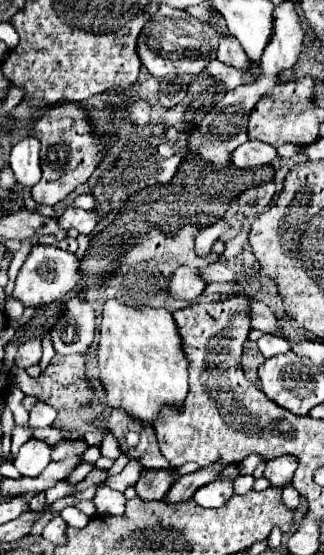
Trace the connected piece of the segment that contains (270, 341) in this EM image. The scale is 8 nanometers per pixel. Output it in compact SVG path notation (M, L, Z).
M264 334L256 344L258 344L260 352L264 354L264 358L272 358L272 356L276 356L280 352L288 352L290 350L290 344L284 338L274 336L274 334Z

